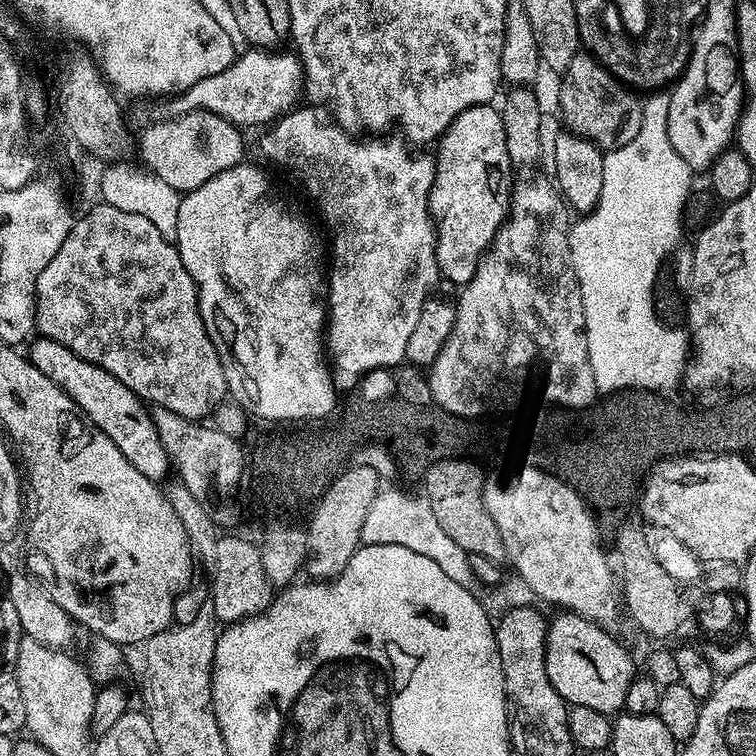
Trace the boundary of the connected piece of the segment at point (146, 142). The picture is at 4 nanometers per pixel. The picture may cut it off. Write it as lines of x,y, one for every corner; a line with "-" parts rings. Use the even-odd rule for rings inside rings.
187,112
175,120
149,124
141,132
144,133
138,136
139,163
155,179
166,182
166,186
181,194
194,191
202,182
210,182
222,170
241,163
243,157
240,156
244,152
241,129
213,112

